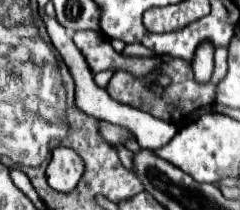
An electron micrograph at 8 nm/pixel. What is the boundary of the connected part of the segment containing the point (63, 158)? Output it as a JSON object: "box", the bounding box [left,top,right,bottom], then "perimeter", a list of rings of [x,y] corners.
{"box":[46,146,84,192],"perimeter":[[[64,146],[54,148],[52,160],[50,160],[48,170],[46,170],[48,184],[54,190],[58,190],[58,192],[74,190],[82,172],[84,172],[84,162],[74,150],[64,148]]]}

